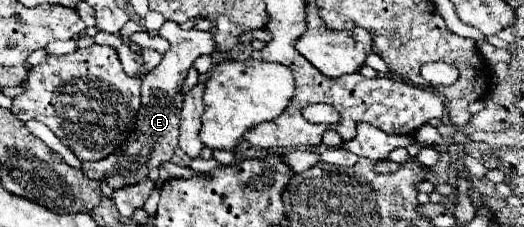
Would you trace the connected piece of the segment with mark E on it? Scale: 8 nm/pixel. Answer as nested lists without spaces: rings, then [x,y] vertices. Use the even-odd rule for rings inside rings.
[[[164,22],[160,28],[160,36],[170,42],[170,50],[162,54],[162,62],[142,78],[142,106],[138,112],[136,128],[130,134],[118,152],[96,160],[96,162],[82,162],[82,170],[88,172],[90,178],[98,180],[104,178],[112,188],[128,186],[142,182],[148,178],[148,170],[158,168],[162,162],[170,160],[180,136],[180,108],[182,108],[182,84],[186,80],[188,68],[192,62],[202,54],[216,54],[216,40],[214,32],[200,32],[200,30],[182,30],[176,22]]]

